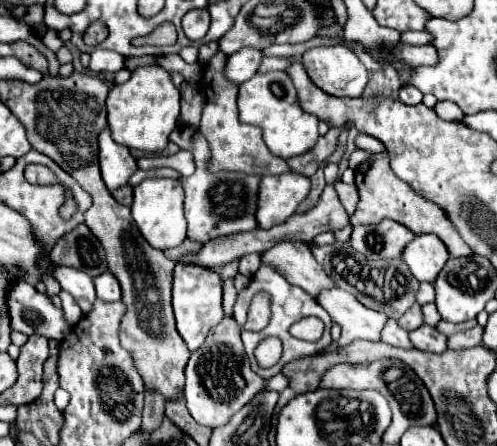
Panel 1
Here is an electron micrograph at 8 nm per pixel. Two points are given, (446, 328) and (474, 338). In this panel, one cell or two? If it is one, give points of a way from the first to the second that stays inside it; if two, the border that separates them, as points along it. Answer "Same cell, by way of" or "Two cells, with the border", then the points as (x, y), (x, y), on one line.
Two cells, with the border (448, 338), (451, 335), (454, 335), (455, 333), (468, 331), (469, 329), (472, 329), (473, 327), (476, 327), (478, 325)

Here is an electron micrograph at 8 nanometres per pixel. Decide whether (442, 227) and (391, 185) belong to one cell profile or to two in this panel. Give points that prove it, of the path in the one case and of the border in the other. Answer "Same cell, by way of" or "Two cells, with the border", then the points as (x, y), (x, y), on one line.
Same cell, by way of (416, 203)

